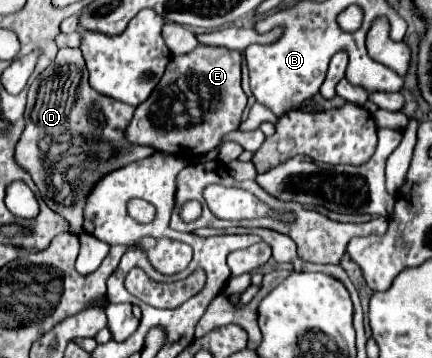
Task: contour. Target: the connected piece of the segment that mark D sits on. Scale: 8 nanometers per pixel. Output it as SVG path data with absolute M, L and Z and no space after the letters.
M62 48L56 56L56 60L32 82L28 90L28 106L26 106L26 130L16 144L16 150L20 150L20 156L26 156L26 164L32 164L32 180L36 182L44 202L64 216L70 224L70 232L82 234L84 228L84 206L86 196L94 190L94 184L102 180L102 176L124 168L126 164L132 164L136 160L152 156L156 150L150 146L130 144L124 138L124 130L128 128L134 114L134 106L122 104L120 100L110 100L110 96L102 96L100 92L94 92L88 82L86 64L82 58L80 48Z

